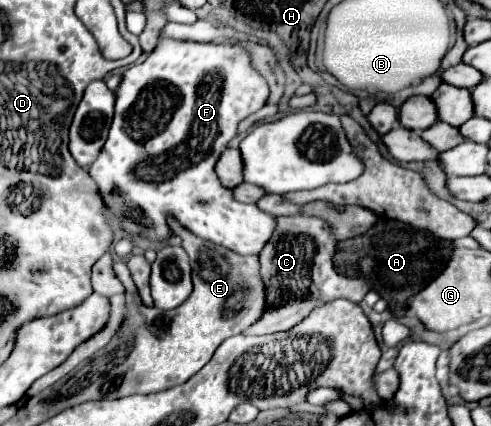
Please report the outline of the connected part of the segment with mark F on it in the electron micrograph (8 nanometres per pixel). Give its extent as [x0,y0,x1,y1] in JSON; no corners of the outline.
[90,40,274,256]

